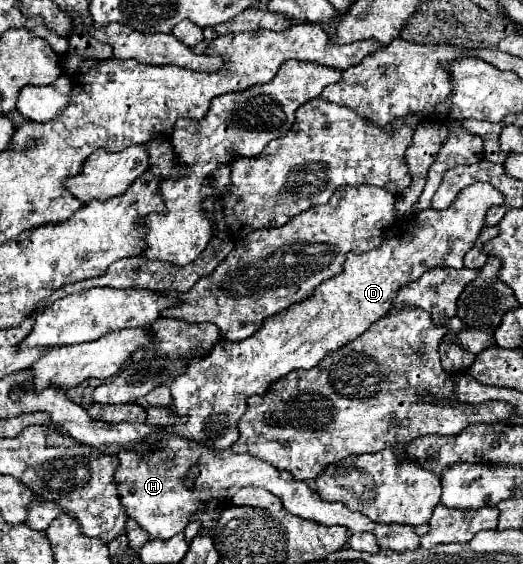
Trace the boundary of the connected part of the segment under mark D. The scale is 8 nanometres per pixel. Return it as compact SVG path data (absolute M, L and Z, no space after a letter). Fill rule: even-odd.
M478 182L468 186L468 190L462 190L462 194L456 198L454 206L446 208L446 210L422 210L420 212L420 226L414 222L414 230L406 232L406 236L396 236L390 240L384 240L380 246L376 246L370 252L364 254L346 254L346 262L344 262L344 270L340 274L336 274L334 278L330 278L328 282L322 282L314 294L294 306L288 306L284 312L276 314L274 318L268 318L262 328L252 334L246 340L238 340L238 342L230 342L230 340L220 340L214 350L200 360L190 362L190 370L186 370L186 374L182 374L182 378L176 378L170 384L172 390L172 410L178 416L184 416L186 422L184 426L172 426L174 432L182 434L184 438L196 440L212 450L226 450L230 448L236 440L238 440L238 420L240 416L246 412L246 400L254 394L262 396L266 394L266 386L270 386L270 382L286 376L292 370L298 368L314 368L318 366L320 360L324 360L330 352L342 348L346 342L356 340L362 332L366 332L376 320L384 318L390 308L396 302L398 290L402 286L408 286L410 282L418 280L426 270L432 268L462 268L462 258L464 254L476 244L478 234L484 226L484 216L486 210L494 204L502 202L502 196L498 194L498 190L494 190L494 186Z

